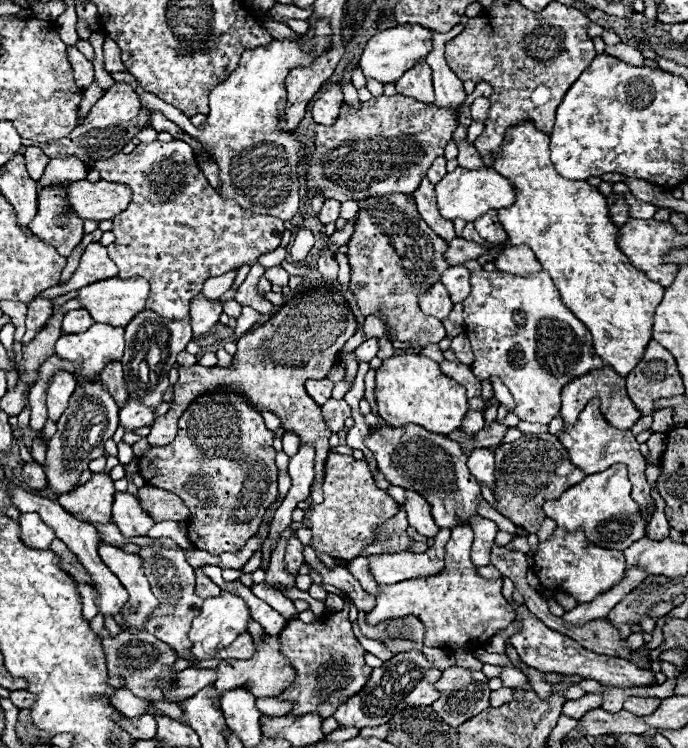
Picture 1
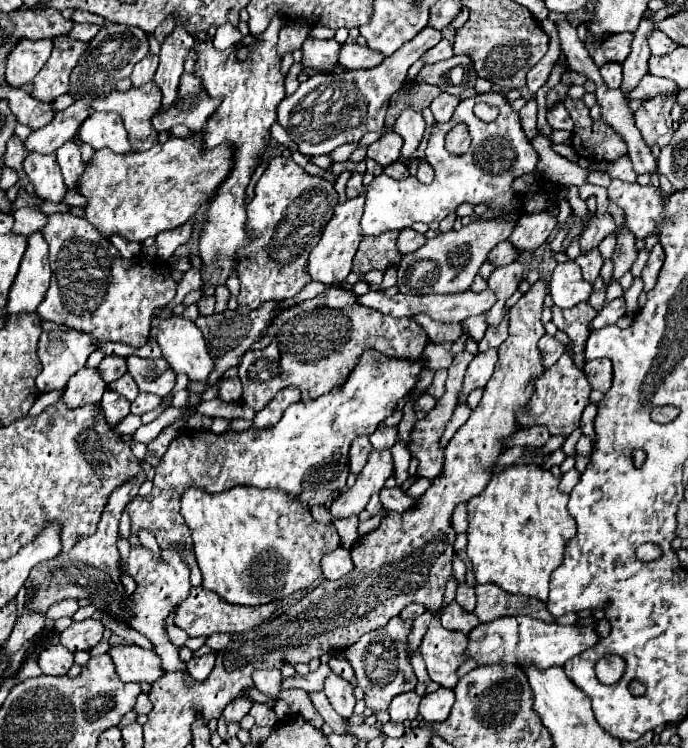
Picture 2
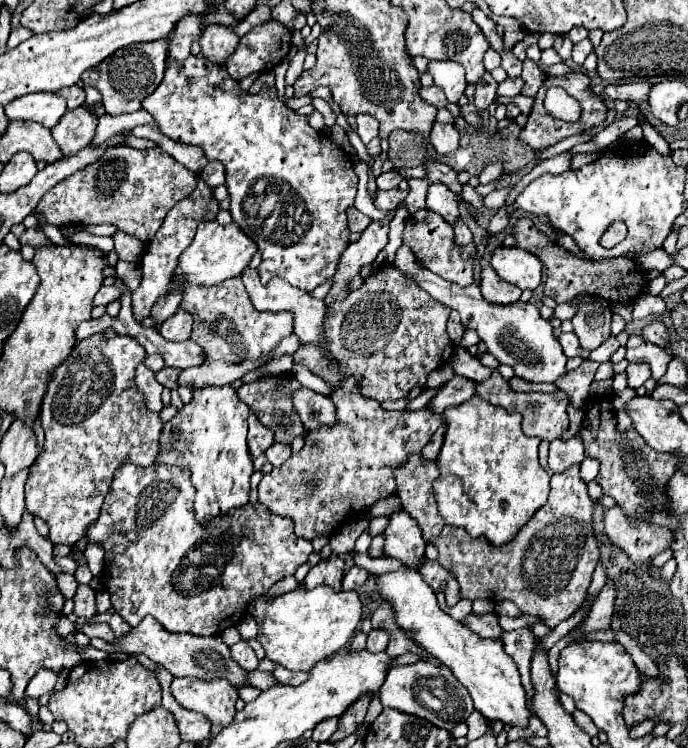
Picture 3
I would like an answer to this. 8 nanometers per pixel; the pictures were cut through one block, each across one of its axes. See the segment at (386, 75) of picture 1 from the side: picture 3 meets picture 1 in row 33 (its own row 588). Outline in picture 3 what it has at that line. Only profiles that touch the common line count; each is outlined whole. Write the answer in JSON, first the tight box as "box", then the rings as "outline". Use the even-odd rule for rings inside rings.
{"box":[378,570,530,728],"outline":[[[396,570],[378,576],[378,590],[384,600],[388,600],[396,610],[396,622],[400,628],[410,630],[414,640],[428,650],[430,656],[438,658],[452,674],[468,688],[474,708],[482,712],[488,720],[500,720],[506,726],[528,728],[530,708],[526,700],[526,690],[520,682],[520,672],[514,660],[504,652],[502,640],[486,640],[470,632],[464,624],[450,618],[440,610],[434,590],[422,580],[418,570]]]}

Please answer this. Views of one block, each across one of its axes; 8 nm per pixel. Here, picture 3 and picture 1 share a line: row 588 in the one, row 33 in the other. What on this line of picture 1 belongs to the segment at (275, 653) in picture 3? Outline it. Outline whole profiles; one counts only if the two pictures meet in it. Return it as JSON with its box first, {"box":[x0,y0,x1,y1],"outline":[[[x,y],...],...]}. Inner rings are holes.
{"box":[111,18,332,220],"outline":[[[320,18],[318,22],[314,22],[312,32],[314,32],[314,40],[312,40],[314,54],[312,52],[306,54],[302,50],[302,40],[306,34],[298,34],[294,40],[272,40],[266,46],[244,52],[238,68],[228,76],[228,80],[218,84],[210,92],[210,114],[208,114],[208,126],[206,128],[194,128],[190,119],[178,109],[160,100],[154,94],[145,92],[140,83],[129,72],[111,73],[111,77],[115,82],[132,84],[138,92],[144,108],[161,112],[167,119],[179,125],[182,130],[186,130],[190,136],[196,136],[196,140],[202,140],[202,144],[206,144],[212,150],[214,162],[220,168],[220,180],[222,180],[220,196],[230,196],[230,198],[238,200],[238,204],[242,204],[242,208],[250,208],[252,212],[262,212],[262,214],[278,216],[280,220],[290,220],[298,212],[298,204],[300,204],[300,178],[298,178],[296,168],[298,168],[298,156],[302,152],[302,142],[294,136],[294,132],[278,130],[278,116],[286,104],[284,78],[288,76],[288,72],[294,68],[310,66],[318,54],[322,54],[330,48],[332,30],[330,30],[328,20]]]}

